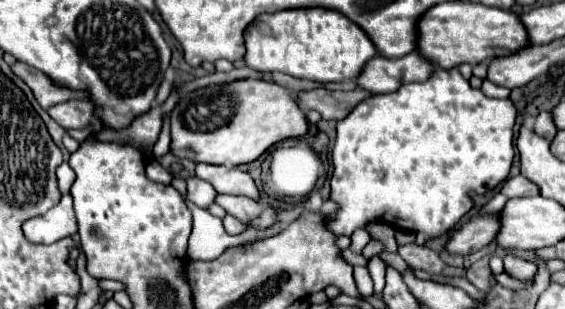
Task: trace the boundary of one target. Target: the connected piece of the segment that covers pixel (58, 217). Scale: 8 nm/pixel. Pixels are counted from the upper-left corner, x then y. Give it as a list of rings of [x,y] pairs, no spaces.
[[[65,194],[61,202],[55,208],[51,208],[47,214],[27,220],[23,224],[23,232],[31,242],[37,242],[37,244],[51,244],[59,238],[65,238],[77,232],[77,218],[73,212],[71,194]]]

